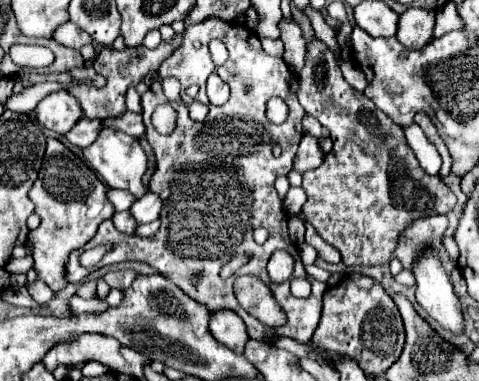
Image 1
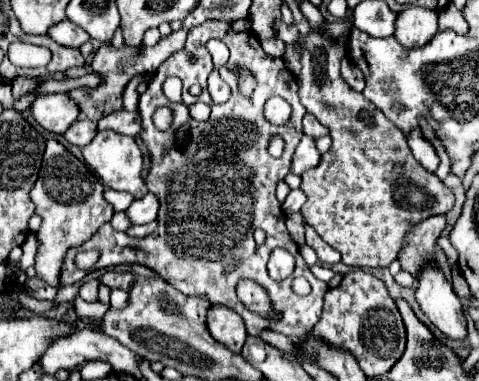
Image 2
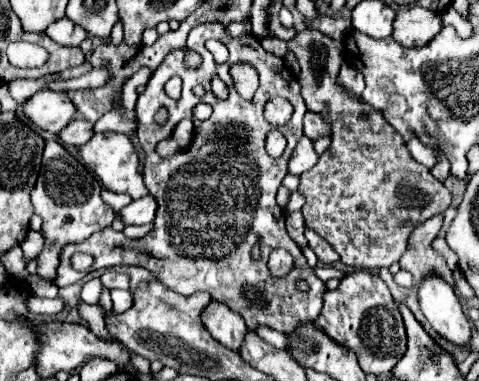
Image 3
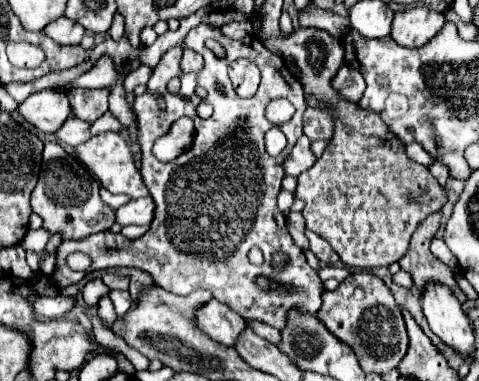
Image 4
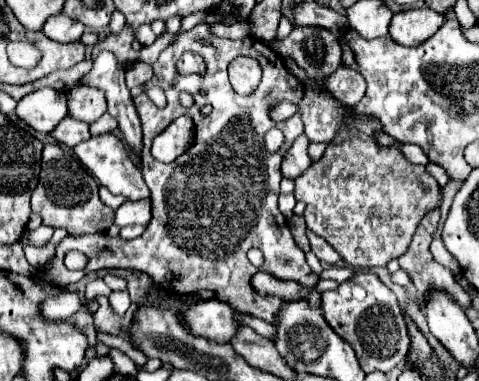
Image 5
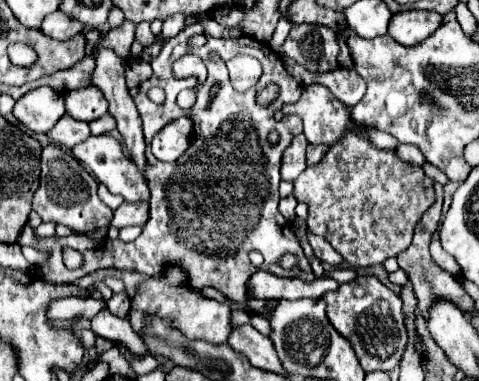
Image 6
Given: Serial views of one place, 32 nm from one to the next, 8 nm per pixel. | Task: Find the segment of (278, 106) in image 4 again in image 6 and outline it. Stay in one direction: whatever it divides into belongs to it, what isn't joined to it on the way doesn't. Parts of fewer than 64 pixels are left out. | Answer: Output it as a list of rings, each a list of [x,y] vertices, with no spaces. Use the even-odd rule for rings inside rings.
[[[310,84],[310,86],[304,86],[302,90],[302,98],[296,102],[296,104],[286,105],[282,107],[282,110],[274,115],[276,120],[280,121],[287,114],[298,114],[304,122],[304,136],[310,144],[336,144],[340,142],[340,138],[354,130],[354,122],[350,120],[350,110],[348,106],[344,106],[324,84]]]

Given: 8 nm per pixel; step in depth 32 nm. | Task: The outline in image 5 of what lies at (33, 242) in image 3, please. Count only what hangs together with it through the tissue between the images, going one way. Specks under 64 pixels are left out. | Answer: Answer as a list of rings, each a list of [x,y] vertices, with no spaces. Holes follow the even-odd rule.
[[[42,224],[42,226],[38,226],[36,230],[32,230],[32,232],[30,232],[30,244],[32,244],[32,246],[36,246],[36,248],[40,248],[46,240],[50,240],[50,238],[52,238],[52,234],[54,234],[54,228],[52,228],[52,226]]]

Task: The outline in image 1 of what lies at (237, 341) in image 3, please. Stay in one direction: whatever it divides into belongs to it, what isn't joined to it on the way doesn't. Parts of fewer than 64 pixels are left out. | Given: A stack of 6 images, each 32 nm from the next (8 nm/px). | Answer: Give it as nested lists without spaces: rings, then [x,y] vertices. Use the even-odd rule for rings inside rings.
[[[226,308],[224,312],[210,312],[210,332],[220,344],[228,346],[232,352],[244,352],[248,336],[244,322],[240,320],[240,316],[236,316],[236,312],[228,312]]]

